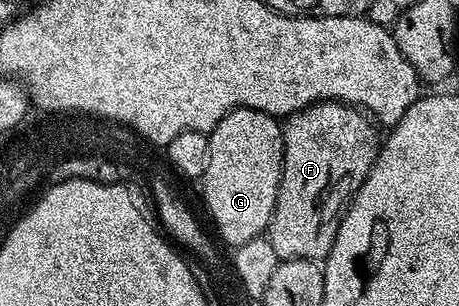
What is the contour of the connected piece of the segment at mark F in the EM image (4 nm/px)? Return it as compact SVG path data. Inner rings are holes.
M316 102L287 115L282 129L284 163L280 169L280 187L266 236L270 244L274 244L274 252L282 260L301 258L320 262L328 257L334 236L340 227L341 215L348 209L349 202L375 164L382 142L379 137L376 139L377 127L373 119L365 111L347 106L345 102Z

